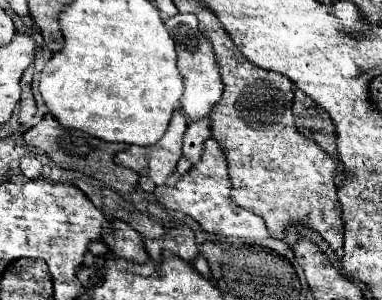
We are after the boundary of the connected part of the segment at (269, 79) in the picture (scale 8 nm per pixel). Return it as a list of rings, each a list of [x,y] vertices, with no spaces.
[[[233,44],[229,52],[215,52],[221,80],[223,80],[223,96],[217,106],[213,106],[211,120],[211,138],[215,138],[229,162],[229,178],[233,184],[233,200],[261,216],[267,224],[269,236],[275,240],[285,240],[287,230],[295,224],[307,226],[315,230],[333,250],[343,246],[343,214],[337,202],[337,186],[333,182],[335,176],[335,160],[325,154],[313,140],[301,136],[295,128],[295,118],[291,112],[293,104],[293,82],[277,72],[265,72],[263,68],[255,68],[247,62],[237,46]]]

